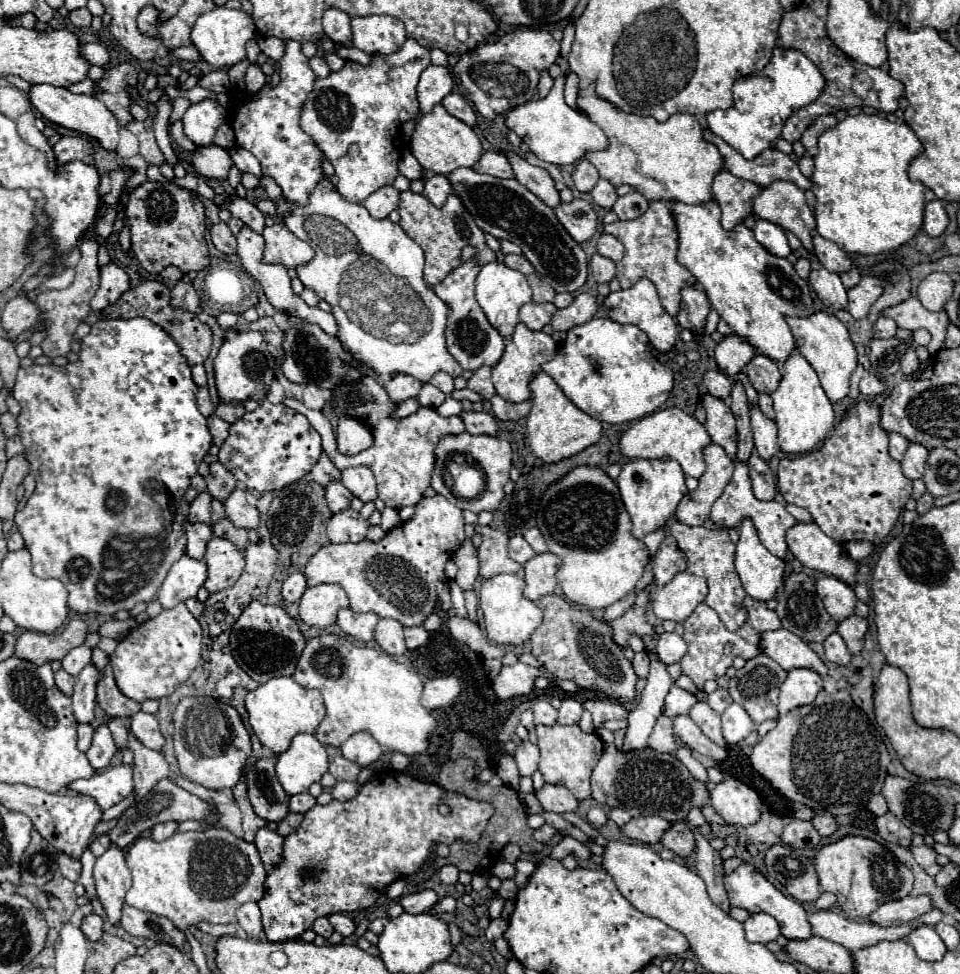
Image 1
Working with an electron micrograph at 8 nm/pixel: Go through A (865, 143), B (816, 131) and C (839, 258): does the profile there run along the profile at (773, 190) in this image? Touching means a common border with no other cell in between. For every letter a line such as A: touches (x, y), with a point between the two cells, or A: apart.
A: touches (815, 220)
B: apart
C: touches (812, 241)

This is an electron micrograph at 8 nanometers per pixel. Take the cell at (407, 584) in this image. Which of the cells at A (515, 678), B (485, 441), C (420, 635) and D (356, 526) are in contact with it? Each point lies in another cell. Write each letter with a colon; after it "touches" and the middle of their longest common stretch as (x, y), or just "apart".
A: apart
B: touches (450, 501)
C: touches (413, 626)
D: touches (348, 542)

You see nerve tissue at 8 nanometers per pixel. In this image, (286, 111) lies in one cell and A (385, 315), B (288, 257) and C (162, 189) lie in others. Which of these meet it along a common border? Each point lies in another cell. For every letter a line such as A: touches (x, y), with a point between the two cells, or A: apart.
A: touches (308, 197)
B: apart
C: apart

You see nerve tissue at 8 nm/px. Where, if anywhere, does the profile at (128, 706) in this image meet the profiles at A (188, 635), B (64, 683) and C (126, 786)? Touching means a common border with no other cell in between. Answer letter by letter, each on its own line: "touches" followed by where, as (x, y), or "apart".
A: touches (119, 688)
B: apart
C: apart

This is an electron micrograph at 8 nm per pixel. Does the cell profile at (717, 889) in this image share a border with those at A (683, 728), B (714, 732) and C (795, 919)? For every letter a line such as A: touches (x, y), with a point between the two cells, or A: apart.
A: apart
B: apart
C: touches (726, 889)

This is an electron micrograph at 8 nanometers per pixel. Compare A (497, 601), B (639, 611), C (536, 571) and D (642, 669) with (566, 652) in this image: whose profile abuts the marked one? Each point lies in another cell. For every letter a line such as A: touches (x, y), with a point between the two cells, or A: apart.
A: touches (541, 622)
B: touches (612, 637)
C: touches (544, 595)
D: touches (634, 670)

